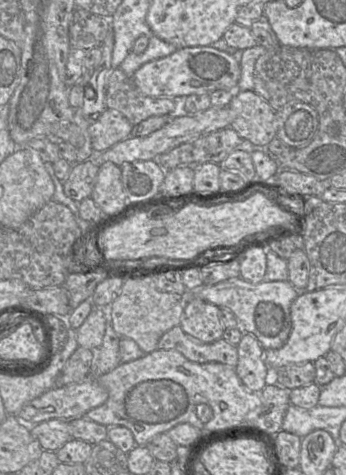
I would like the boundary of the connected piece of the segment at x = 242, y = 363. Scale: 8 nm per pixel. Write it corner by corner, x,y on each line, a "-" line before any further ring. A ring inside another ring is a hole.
250,333
243,334
237,350
238,362
235,371
239,379
249,391
260,393
266,386
268,370
265,350
258,339

